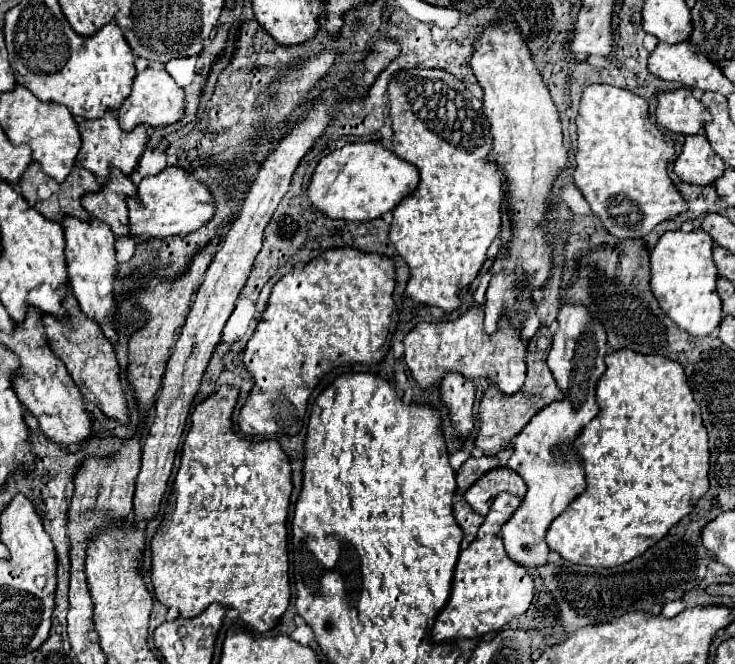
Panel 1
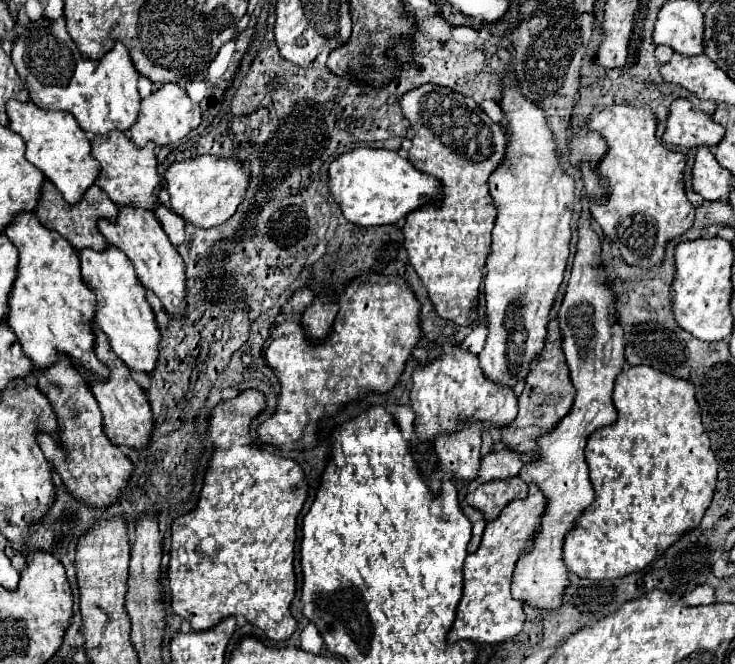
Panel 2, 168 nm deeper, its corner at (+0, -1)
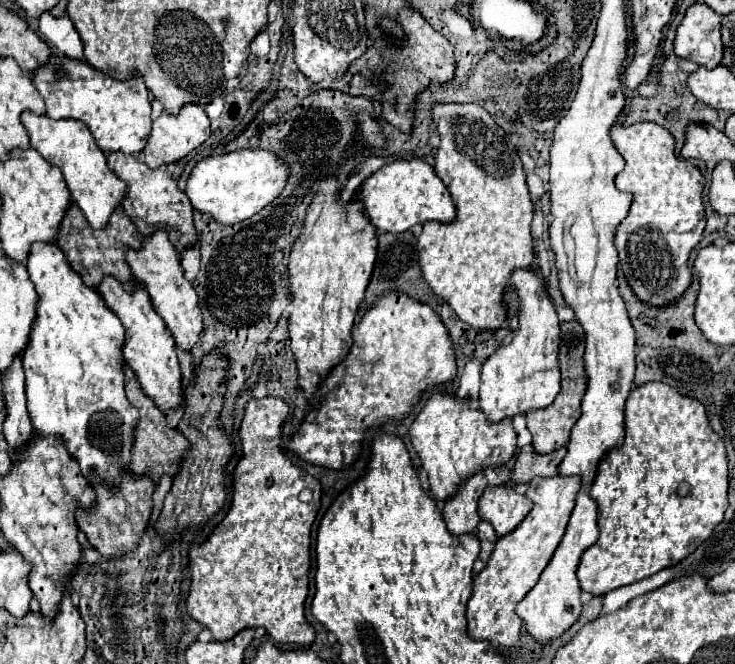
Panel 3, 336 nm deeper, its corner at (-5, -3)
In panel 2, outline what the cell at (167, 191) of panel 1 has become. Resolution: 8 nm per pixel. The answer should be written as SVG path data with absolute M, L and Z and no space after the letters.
M212 155L176 161L166 169L164 179L166 191L170 195L170 211L180 215L188 225L202 229L222 225L226 219L230 219L240 205L248 185L248 173L242 171L240 163L236 163L234 159L218 159Z

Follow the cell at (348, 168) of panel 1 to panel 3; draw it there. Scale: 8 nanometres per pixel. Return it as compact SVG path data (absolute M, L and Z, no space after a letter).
M403 159L383 165L379 171L363 181L359 195L365 203L365 215L371 219L371 223L377 229L389 233L405 233L413 225L423 225L427 221L449 223L457 215L445 183L423 159Z

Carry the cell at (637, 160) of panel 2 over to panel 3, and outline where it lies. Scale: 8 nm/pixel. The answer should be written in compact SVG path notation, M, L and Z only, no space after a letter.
M635 123L631 127L615 125L611 129L611 139L617 151L627 161L623 173L617 175L615 185L617 189L633 195L629 215L619 225L615 235L619 263L627 277L627 283L633 287L635 297L639 297L639 301L647 303L649 307L667 307L667 303L675 303L689 289L693 281L693 275L689 271L689 255L691 249L701 241L705 229L705 207L703 207L705 179L693 163L677 159L673 135L655 123Z

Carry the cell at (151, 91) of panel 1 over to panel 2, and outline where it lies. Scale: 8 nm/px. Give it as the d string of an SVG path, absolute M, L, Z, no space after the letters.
M166 83L140 101L138 121L130 127L128 135L138 147L144 147L148 141L168 145L186 137L198 125L200 125L200 107L188 97L188 93L182 87L178 87L176 83Z

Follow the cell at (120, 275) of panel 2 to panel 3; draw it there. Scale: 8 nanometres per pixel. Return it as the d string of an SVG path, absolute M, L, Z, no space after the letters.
M105 277L99 285L101 297L107 303L107 307L121 319L125 327L125 345L123 355L129 363L129 367L135 371L141 389L145 395L149 395L157 407L167 415L169 411L179 411L183 403L183 387L181 387L181 369L175 353L175 343L171 333L167 331L163 319L153 309L153 303L143 289L141 283L137 283L135 293L127 293L119 281L113 277Z

